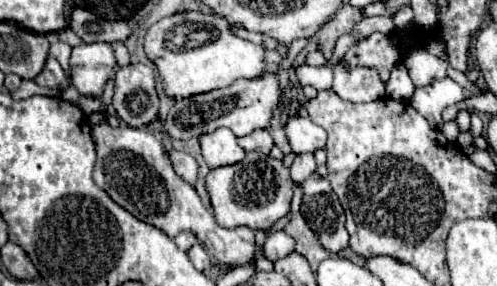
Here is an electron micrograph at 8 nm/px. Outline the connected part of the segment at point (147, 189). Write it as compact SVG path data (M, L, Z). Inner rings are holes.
M105 119L91 125L91 133L97 147L97 165L93 173L95 183L117 205L121 205L139 221L161 229L171 239L181 231L193 233L221 265L233 269L255 261L255 231L249 227L225 229L217 225L211 211L201 203L195 187L173 171L169 155L155 135L127 125L113 129Z

